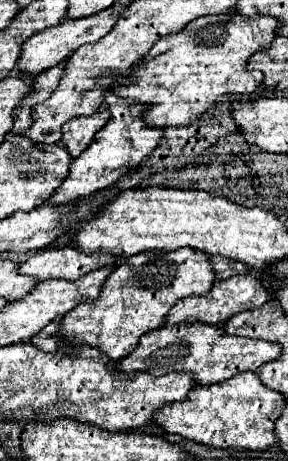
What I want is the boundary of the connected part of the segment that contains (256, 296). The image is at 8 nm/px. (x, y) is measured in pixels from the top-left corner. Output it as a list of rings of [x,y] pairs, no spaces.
[[[249,274],[243,276],[231,276],[225,280],[215,280],[213,288],[205,294],[205,296],[189,296],[179,300],[179,304],[175,304],[167,316],[163,324],[179,324],[179,322],[203,322],[203,324],[223,324],[227,322],[231,316],[243,312],[243,310],[253,310],[253,308],[261,308],[267,300],[271,300],[269,292],[265,292],[261,288],[261,282],[251,278]]]

